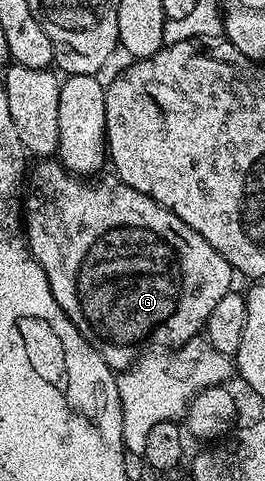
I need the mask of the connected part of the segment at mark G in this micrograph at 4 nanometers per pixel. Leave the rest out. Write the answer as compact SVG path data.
M52 157L41 158L37 163L40 164L33 171L31 168L27 172L26 190L22 195L22 230L28 245L28 252L38 261L38 265L42 265L42 273L46 273L46 281L50 281L50 293L54 293L54 301L62 305L62 313L70 317L78 333L86 337L88 344L107 361L108 366L113 369L123 369L129 366L128 350L138 346L139 343L146 342L151 335L153 341L156 342L153 344L160 349L179 349L190 340L197 338L203 332L214 305L218 305L218 301L222 301L222 297L226 297L226 293L233 290L234 272L226 261L226 257L222 257L222 253L218 253L218 249L214 249L214 245L210 245L206 237L194 233L194 229L190 229L190 225L186 225L182 217L178 217L161 203L155 203L151 195L138 193L138 189L130 189L126 184L113 181L111 178L91 183L93 181L91 178L81 177L66 170Z

